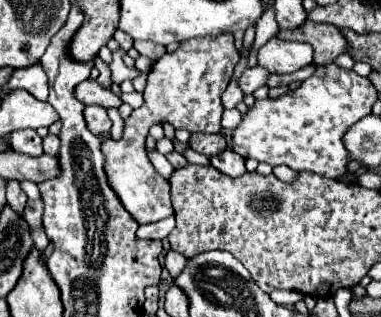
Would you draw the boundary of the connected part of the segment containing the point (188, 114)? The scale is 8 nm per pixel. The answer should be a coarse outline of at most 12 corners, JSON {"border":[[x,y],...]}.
{"border":[[231,33],[157,59],[145,103],[101,145],[109,185],[137,223],[173,215],[145,137],[169,121],[221,131]]}

